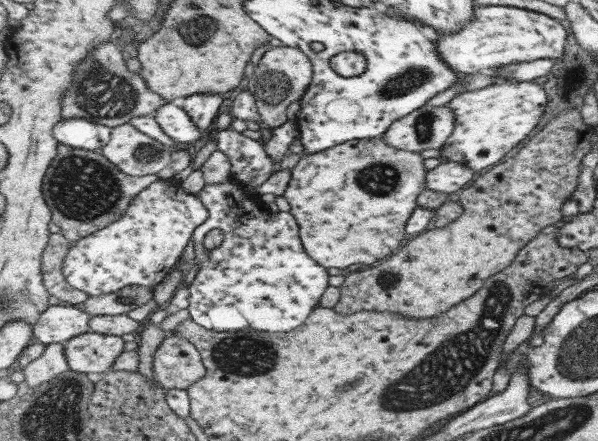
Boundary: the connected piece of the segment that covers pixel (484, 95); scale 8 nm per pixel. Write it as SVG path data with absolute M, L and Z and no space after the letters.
M501 81L485 88L455 95L447 106L455 114L451 136L441 145L440 163L457 162L479 171L497 163L511 147L527 138L547 103L545 85L529 81Z

